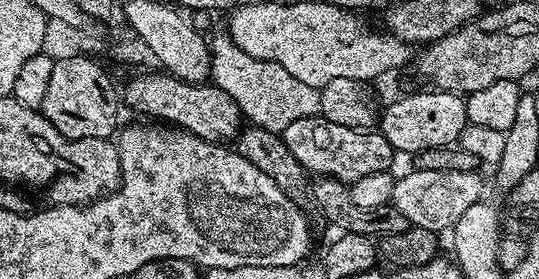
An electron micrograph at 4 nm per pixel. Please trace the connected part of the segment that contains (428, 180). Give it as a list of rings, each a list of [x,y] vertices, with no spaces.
[[[416,168],[410,171],[410,174],[396,179],[391,201],[392,205],[399,208],[399,212],[403,212],[403,216],[407,216],[410,226],[434,232],[452,231],[463,212],[483,198],[480,173],[427,172]]]

